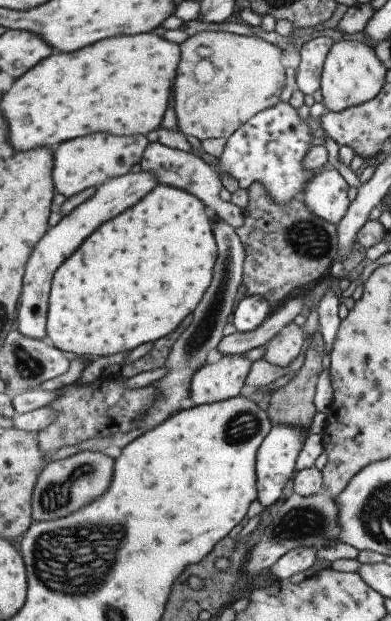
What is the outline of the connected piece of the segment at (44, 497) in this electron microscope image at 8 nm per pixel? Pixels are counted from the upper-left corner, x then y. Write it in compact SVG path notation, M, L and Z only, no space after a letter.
M78 451L69 457L50 462L38 474L32 488L31 515L34 521L64 517L78 507L102 497L112 479L113 459L98 451Z

